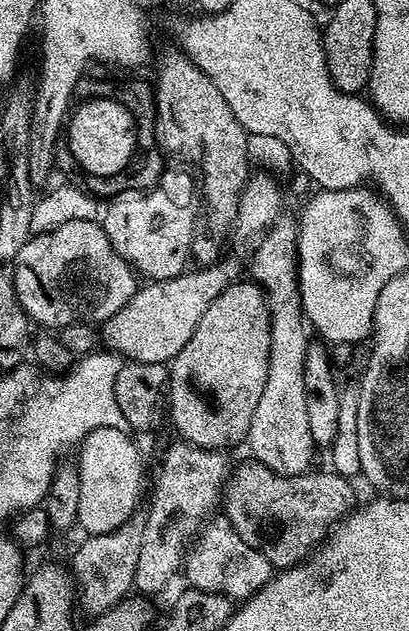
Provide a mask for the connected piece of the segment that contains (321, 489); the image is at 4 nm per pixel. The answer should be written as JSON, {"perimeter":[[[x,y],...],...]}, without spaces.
{"perimeter":[[[255,459],[231,470],[224,483],[222,513],[228,522],[250,543],[262,551],[273,570],[290,569],[308,558],[309,553],[328,536],[337,521],[347,517],[357,504],[353,482],[336,472],[309,471],[283,477]]]}

